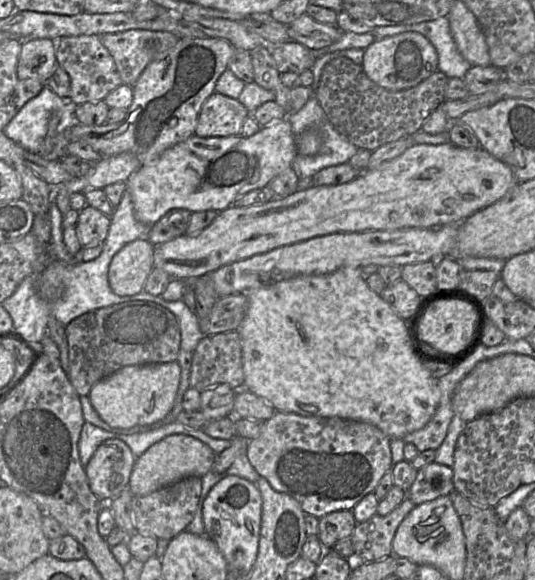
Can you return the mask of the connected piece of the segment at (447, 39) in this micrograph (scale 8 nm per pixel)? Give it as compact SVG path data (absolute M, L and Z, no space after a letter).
M447 16L412 25L380 26L371 31L375 40L404 32L418 32L432 43L438 55L437 69L448 78L463 80L466 72L472 67L457 48Z

